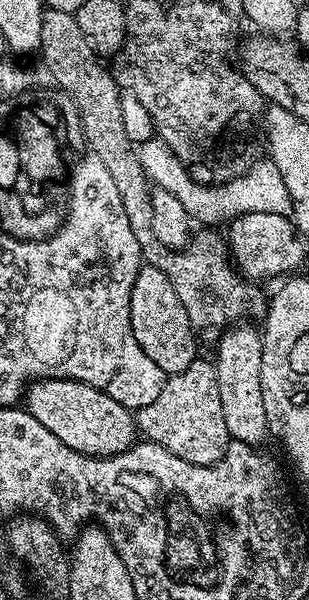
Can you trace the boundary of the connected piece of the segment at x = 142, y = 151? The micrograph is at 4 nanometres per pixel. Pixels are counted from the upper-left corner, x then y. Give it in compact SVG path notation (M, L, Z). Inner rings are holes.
M152 136L136 147L137 161L143 166L146 177L158 187L169 190L183 204L189 217L201 222L232 221L245 213L265 212L290 217L293 213L293 199L283 183L283 176L273 160L261 158L254 161L246 172L222 184L204 185L189 175L188 168L162 142Z

